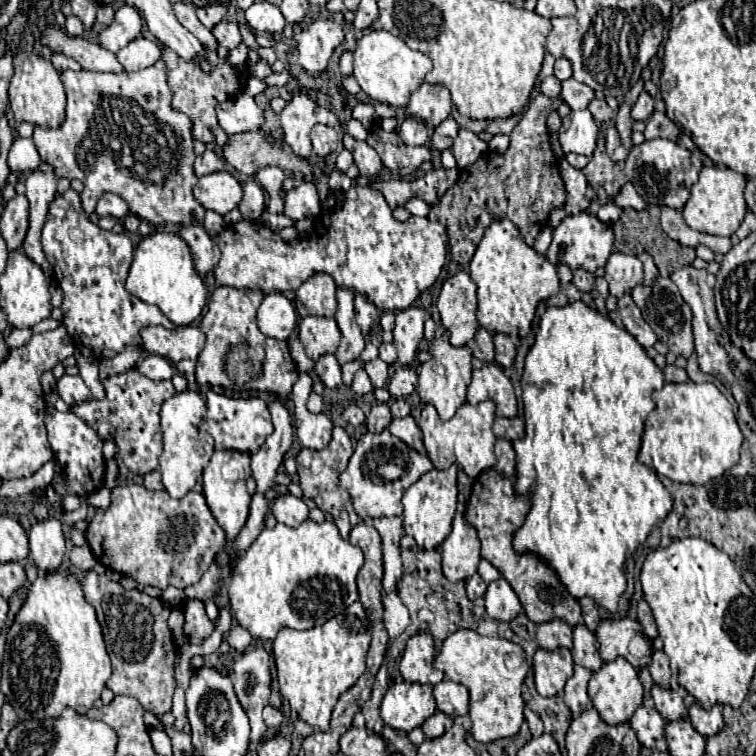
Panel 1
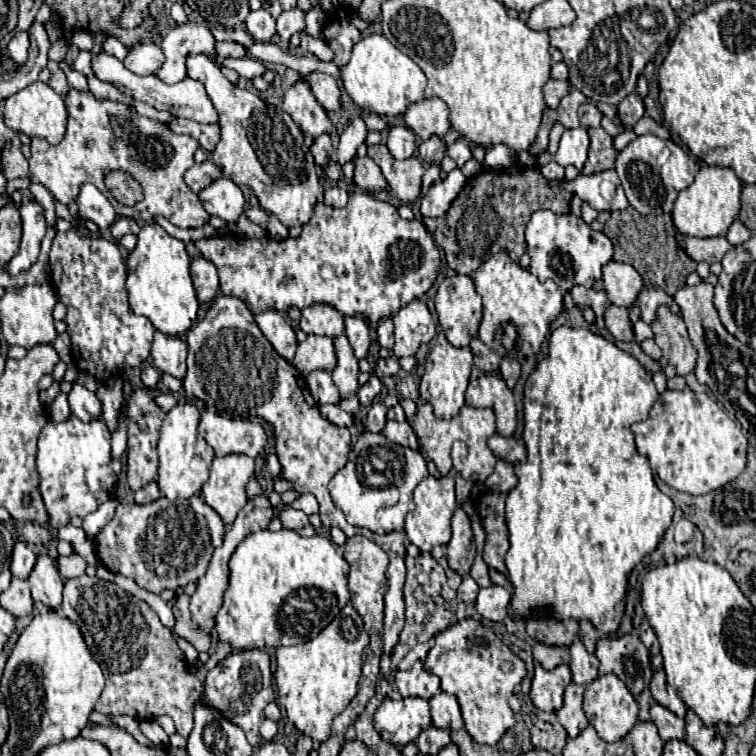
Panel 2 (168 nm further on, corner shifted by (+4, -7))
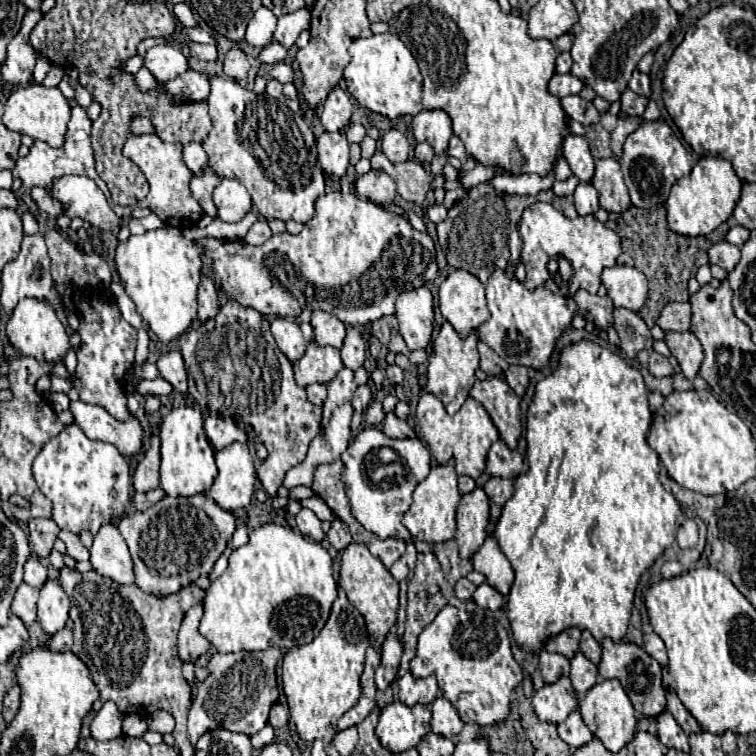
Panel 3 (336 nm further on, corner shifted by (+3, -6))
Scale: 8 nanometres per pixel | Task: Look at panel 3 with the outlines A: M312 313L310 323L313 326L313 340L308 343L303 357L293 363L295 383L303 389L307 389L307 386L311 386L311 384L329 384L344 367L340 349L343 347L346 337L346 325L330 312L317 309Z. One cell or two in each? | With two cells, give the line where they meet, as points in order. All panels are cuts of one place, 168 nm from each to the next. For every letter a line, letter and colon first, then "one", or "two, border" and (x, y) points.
A: two, border (313, 341), (321, 346), (330, 345), (339, 349)

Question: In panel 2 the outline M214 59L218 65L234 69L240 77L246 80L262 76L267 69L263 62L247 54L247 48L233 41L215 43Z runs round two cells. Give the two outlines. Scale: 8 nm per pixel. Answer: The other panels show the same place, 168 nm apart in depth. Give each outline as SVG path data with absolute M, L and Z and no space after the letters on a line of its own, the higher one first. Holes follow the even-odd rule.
M220 41L215 43L215 53L221 57L241 58L247 56L247 48L233 41Z
M214 53L214 59L218 65L234 69L240 77L246 80L252 80L254 77L259 77L264 74L267 67L263 62L251 58L249 55L241 58L221 57Z

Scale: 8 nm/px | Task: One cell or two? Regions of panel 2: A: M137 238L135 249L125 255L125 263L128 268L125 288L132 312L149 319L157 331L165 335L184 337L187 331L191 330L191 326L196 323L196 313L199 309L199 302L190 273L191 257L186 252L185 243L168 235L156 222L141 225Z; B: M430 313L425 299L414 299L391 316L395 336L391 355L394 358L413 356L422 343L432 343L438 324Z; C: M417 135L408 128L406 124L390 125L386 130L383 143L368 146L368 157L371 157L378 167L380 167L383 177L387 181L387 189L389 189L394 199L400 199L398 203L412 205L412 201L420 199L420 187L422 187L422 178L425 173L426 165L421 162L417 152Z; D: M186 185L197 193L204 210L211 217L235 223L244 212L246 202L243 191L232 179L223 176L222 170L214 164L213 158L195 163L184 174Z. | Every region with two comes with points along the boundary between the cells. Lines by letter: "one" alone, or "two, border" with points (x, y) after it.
A: one
B: one
C: two, border (384, 141), (389, 153), (395, 158), (403, 159), (415, 155)
D: two, border (223, 176), (210, 182), (197, 194)

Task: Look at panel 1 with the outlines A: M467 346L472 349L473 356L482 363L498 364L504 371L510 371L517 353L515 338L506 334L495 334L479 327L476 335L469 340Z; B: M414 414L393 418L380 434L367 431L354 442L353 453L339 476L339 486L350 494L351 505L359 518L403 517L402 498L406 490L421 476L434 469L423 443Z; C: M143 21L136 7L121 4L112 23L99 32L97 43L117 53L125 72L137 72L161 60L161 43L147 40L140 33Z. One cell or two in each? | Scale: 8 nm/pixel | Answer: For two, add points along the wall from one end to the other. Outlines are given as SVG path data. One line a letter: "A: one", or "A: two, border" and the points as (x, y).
A: two, border (493, 333), (492, 343), (495, 361)
B: two, border (387, 430), (399, 437), (407, 445), (426, 455)
C: two, border (140, 35), (126, 43), (117, 53)

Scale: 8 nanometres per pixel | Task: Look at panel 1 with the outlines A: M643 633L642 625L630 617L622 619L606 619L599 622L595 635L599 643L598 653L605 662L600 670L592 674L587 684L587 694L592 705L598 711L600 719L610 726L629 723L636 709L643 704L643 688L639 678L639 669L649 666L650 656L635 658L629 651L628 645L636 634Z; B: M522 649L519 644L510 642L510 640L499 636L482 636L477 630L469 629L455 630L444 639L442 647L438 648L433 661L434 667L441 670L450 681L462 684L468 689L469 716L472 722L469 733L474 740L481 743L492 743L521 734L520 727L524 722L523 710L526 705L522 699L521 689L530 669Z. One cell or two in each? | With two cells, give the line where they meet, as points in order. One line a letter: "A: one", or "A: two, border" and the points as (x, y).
A: two, border (605, 662), (620, 656), (627, 659), (637, 670)
B: one

